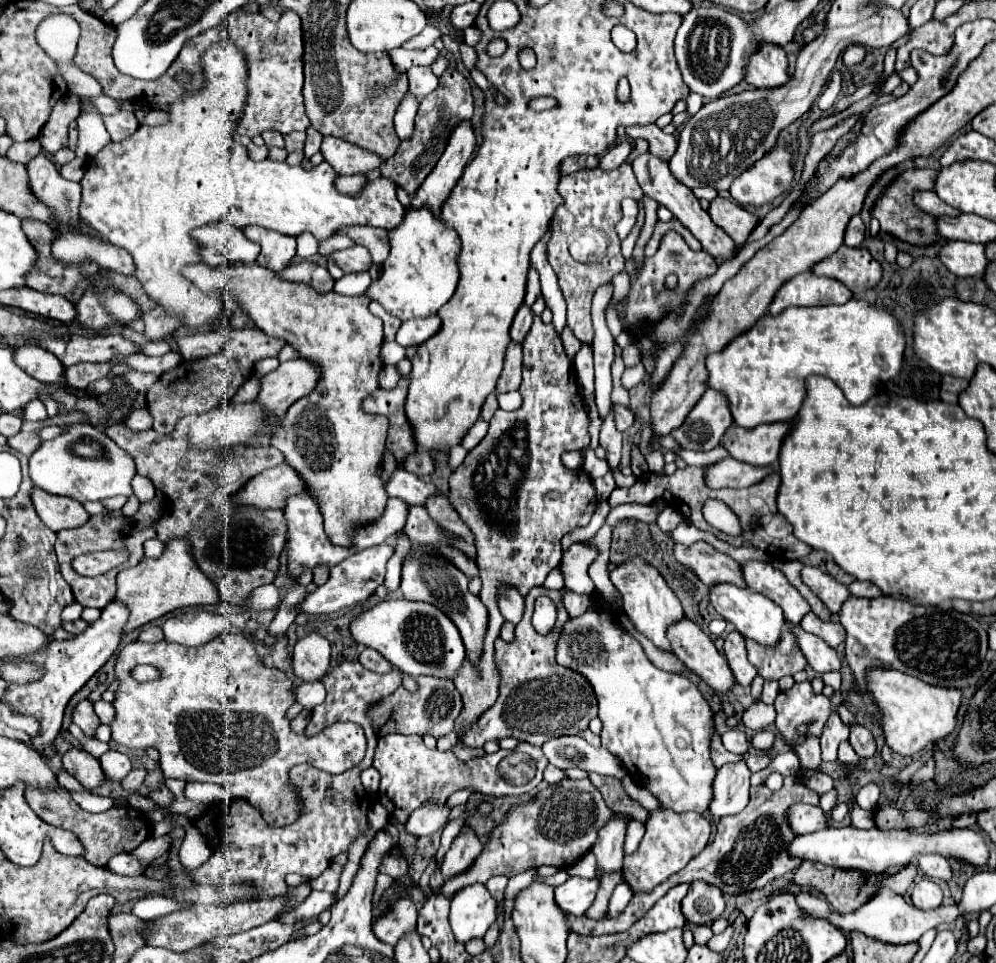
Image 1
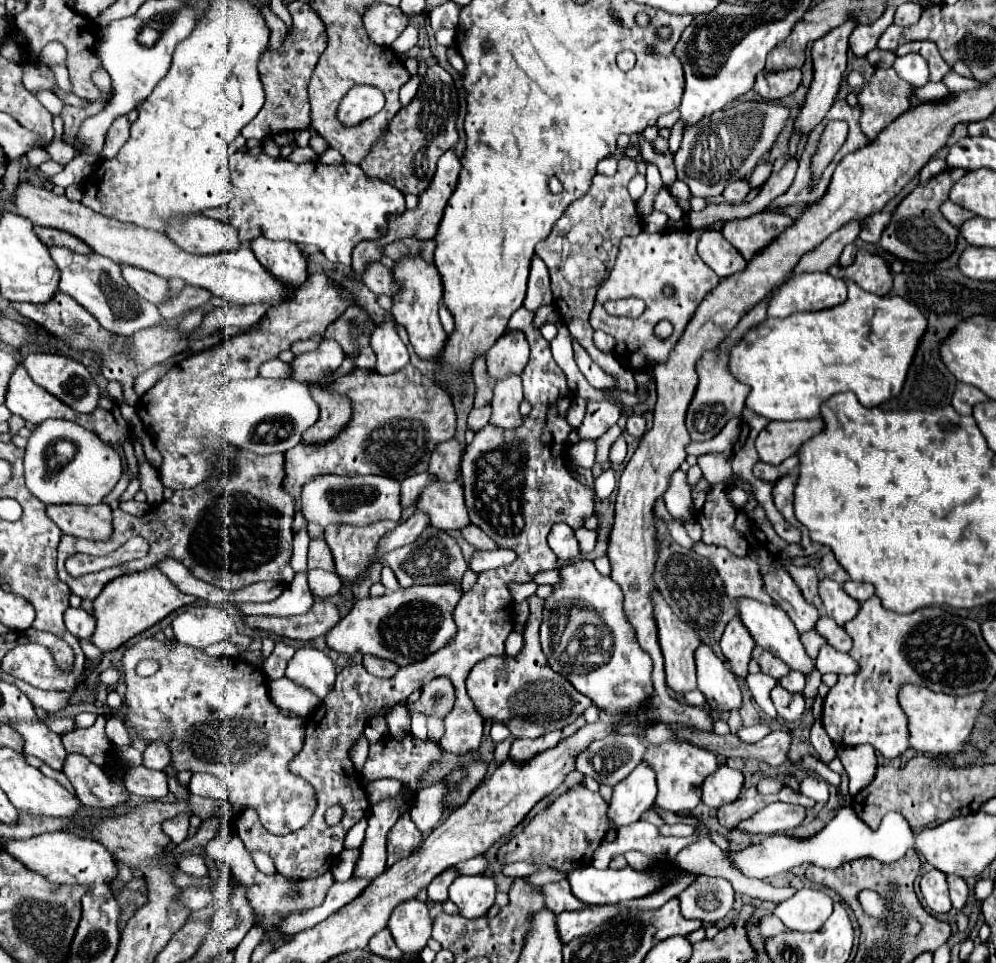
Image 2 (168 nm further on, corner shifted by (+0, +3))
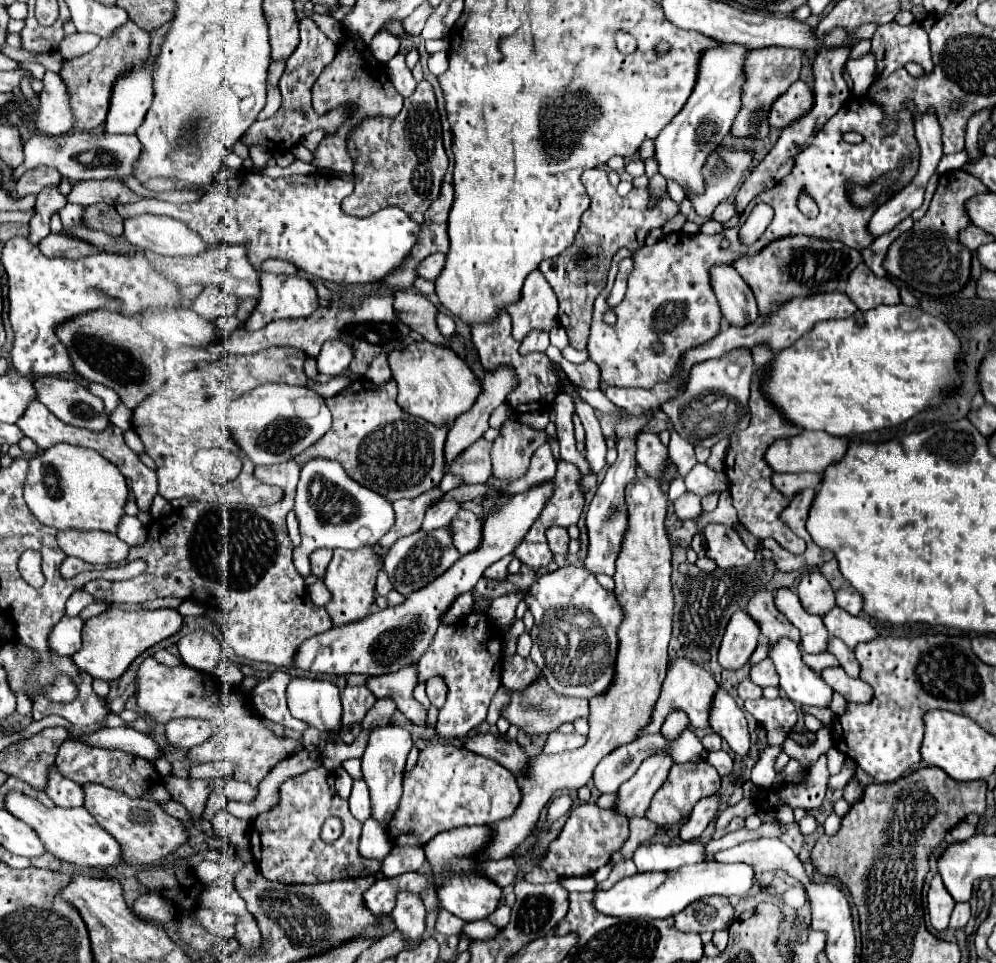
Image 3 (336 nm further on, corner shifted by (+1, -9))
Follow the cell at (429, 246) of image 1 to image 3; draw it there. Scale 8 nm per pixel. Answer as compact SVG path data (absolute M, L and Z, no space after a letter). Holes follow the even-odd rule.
M421 342L419 346L407 346L403 350L393 350L389 356L393 378L399 384L397 404L413 416L419 416L435 426L453 422L465 410L469 410L481 392L481 384L467 364L445 346L431 346L431 342Z

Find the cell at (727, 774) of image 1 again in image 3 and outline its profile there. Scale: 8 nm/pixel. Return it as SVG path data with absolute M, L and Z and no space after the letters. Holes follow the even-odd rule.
M711 794L709 798L701 798L701 802L697 802L697 806L693 808L689 820L681 826L681 840L689 842L699 838L699 834L709 826L709 822L715 820L717 812L721 806L721 796L719 794Z

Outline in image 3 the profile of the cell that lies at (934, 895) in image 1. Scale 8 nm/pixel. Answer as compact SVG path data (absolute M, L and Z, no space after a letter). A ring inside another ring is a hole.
M939 874L933 876L933 880L931 880L931 888L929 888L927 900L929 900L929 920L931 920L931 926L935 930L945 930L949 926L949 916L951 916L951 910L955 906L955 900L945 890Z

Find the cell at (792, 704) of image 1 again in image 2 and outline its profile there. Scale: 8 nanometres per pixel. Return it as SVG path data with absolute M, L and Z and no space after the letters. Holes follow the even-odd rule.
M774 686L770 692L770 700L778 710L778 716L786 722L796 722L800 720L804 712L804 698L802 694L790 694L782 686Z

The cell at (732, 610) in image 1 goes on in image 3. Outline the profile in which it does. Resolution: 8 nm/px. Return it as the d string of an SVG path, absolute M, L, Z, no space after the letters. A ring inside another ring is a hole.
M779 638L775 644L769 644L769 658L777 668L781 678L779 688L787 698L801 706L829 706L833 690L819 674L803 664L799 644L789 638Z

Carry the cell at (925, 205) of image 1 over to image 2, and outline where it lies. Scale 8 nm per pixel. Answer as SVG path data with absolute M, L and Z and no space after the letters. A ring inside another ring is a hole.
M950 200L942 204L942 214L944 214L944 216L948 218L948 222L952 222L954 226L962 226L966 220L970 220L970 218L976 216L974 212L966 210L966 208L962 208L962 206L950 202Z

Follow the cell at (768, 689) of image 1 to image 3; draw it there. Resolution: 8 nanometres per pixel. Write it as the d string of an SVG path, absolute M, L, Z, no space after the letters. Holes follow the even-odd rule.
M749 678L747 680L743 680L741 684L739 684L739 696L743 698L743 700L749 700L749 698L761 698L761 688L757 686L757 684L753 684Z

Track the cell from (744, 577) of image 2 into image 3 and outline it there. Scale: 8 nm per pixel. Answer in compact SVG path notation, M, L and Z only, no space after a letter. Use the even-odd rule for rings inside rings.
M757 590L757 594L753 594L747 606L747 614L755 618L755 622L761 628L761 634L771 642L783 636L799 642L799 630L791 622L787 622L787 618L781 612L777 612L773 604L773 594L769 590Z

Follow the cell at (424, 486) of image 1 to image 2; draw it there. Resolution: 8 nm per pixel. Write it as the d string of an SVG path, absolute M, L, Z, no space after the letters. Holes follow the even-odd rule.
M434 482L422 494L418 502L420 510L426 510L432 524L440 530L462 530L470 524L470 516L464 504L464 492L460 482Z

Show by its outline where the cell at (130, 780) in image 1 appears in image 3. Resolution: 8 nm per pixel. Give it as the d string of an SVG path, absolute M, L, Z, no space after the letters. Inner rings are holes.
M195 718L171 720L165 726L167 744L173 748L191 748L205 742L211 736L211 724Z

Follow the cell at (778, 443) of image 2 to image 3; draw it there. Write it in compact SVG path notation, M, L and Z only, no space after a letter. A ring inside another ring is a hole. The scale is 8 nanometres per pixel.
M801 432L793 438L773 442L765 460L773 472L823 472L829 464L841 460L849 438L825 432Z

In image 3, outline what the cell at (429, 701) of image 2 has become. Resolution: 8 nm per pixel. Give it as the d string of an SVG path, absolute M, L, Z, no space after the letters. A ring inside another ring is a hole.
M429 678L427 680L427 696L431 700L431 704L441 710L445 706L445 698L447 698L447 686L443 682L443 678Z

